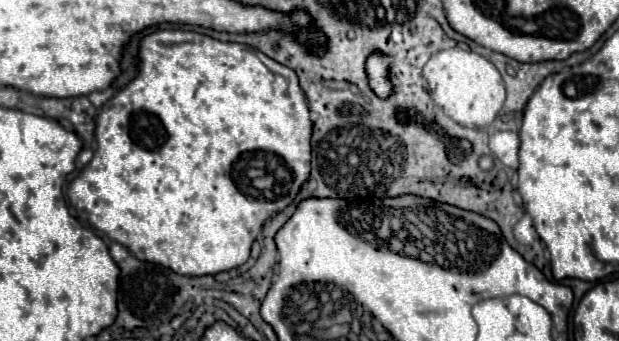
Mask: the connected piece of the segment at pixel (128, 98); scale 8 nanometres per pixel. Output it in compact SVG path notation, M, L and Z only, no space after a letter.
M156 30L154 34L148 34L140 44L140 60L142 60L140 74L100 108L98 114L100 118L96 120L98 150L92 162L80 172L80 178L72 180L67 185L68 202L76 208L80 220L88 222L96 230L102 230L114 242L126 246L134 256L138 256L138 260L172 268L174 272L184 276L206 276L206 274L214 276L238 268L248 260L250 246L260 234L264 222L272 218L276 212L284 210L288 204L292 204L302 184L310 176L312 122L306 96L298 84L298 76L294 70L264 56L256 48L234 42L220 42L210 36L188 30Z

